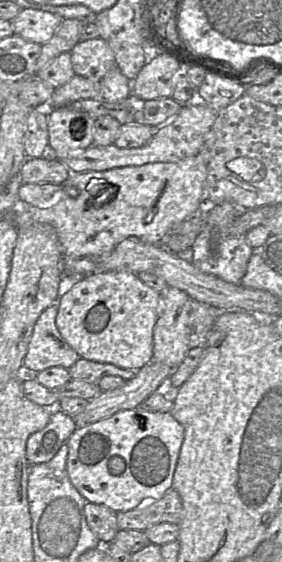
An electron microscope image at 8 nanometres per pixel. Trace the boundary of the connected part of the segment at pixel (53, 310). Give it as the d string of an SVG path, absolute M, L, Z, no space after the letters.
M55 301L37 319L23 361L24 373L36 374L51 367L69 369L80 359L57 328L58 308L59 301Z

